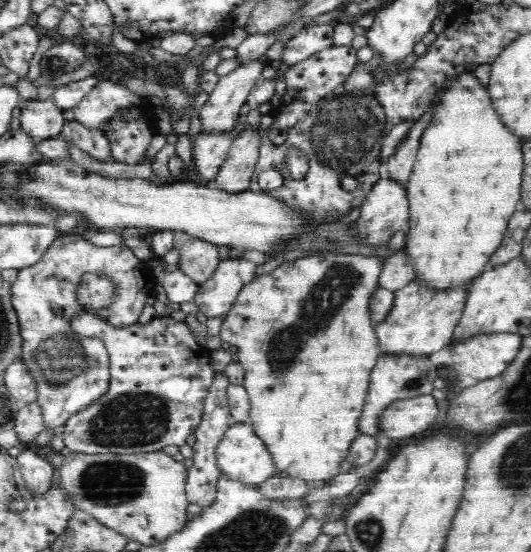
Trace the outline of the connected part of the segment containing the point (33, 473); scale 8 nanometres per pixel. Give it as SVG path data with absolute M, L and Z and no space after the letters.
M25 449L16 456L22 477L26 482L27 491L33 495L43 495L51 488L56 476L51 462L42 458L31 449Z

